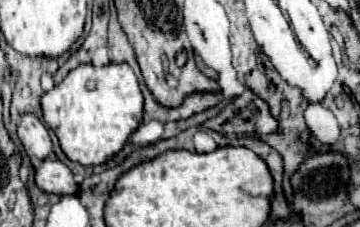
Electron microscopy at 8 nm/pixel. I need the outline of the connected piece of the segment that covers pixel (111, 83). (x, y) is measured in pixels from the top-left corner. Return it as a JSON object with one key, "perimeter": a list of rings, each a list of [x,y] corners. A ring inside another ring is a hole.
{"perimeter":[[[84,64],[46,92],[40,100],[44,122],[58,136],[60,148],[68,160],[82,166],[102,164],[114,156],[130,138],[130,132],[142,122],[142,92],[136,74],[128,64],[92,66]]]}

